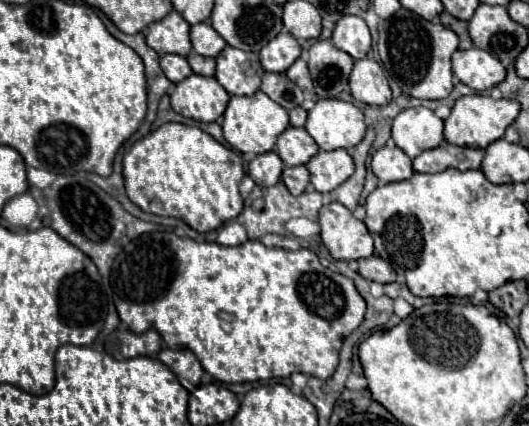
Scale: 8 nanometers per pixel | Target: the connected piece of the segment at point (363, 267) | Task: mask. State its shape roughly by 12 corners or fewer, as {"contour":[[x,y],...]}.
{"contour":[[380,256],[358,262],[358,272],[374,282],[396,282],[394,268]]}

